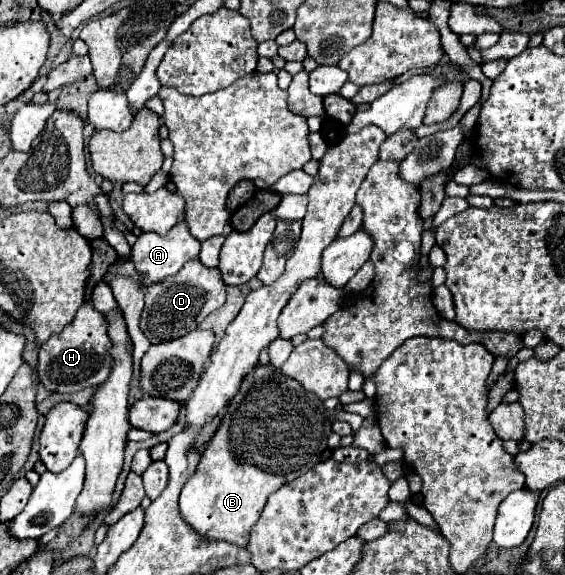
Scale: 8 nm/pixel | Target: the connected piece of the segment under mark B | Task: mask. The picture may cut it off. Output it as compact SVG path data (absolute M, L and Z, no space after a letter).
M257 365L247 379L243 379L239 395L235 395L223 415L221 427L205 445L195 475L181 491L179 509L185 523L207 541L229 541L239 547L247 547L249 531L259 519L267 497L321 461L331 433L331 419L327 415L329 411L323 407L323 401L305 391L295 379L283 377L273 365Z

